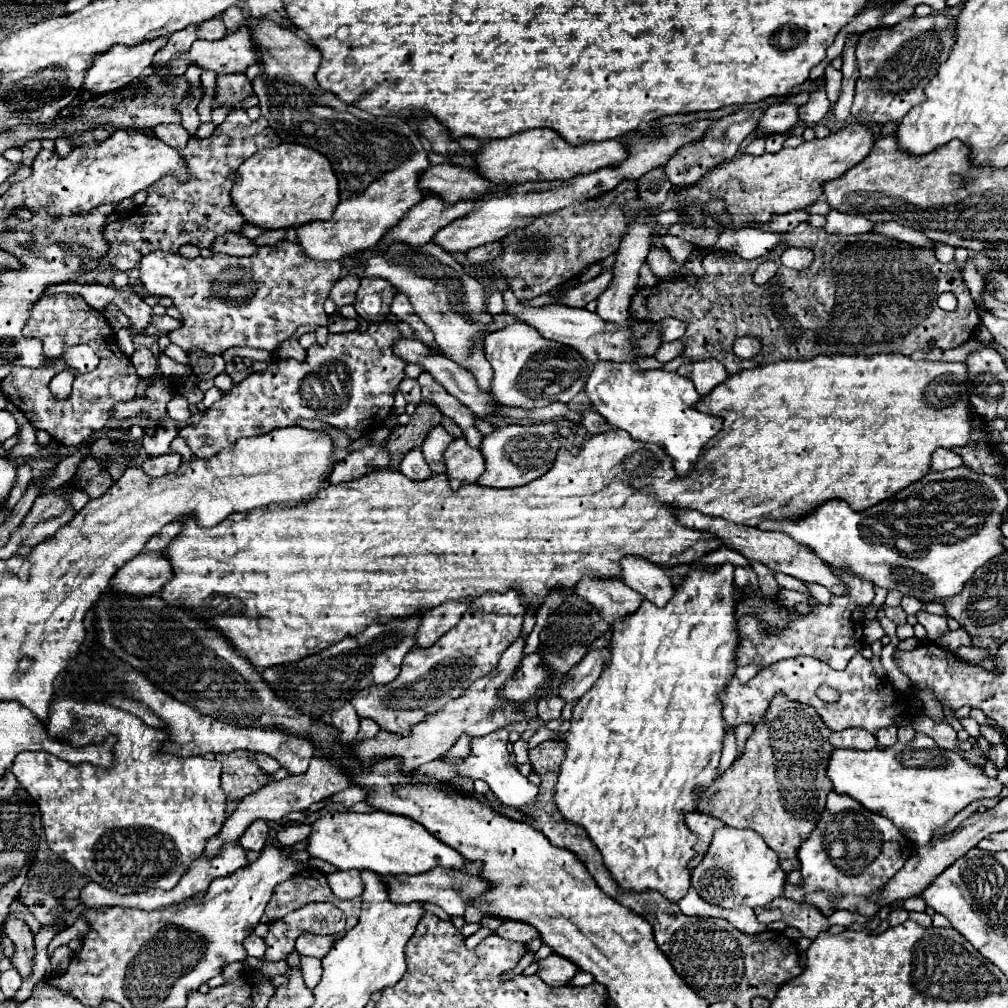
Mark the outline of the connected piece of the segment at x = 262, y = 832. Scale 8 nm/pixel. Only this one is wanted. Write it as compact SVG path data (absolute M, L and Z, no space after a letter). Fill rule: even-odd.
M256 819L248 829L246 833L240 837L240 845L244 849L252 849L252 851L260 851L266 843L266 837L268 837L268 823L264 819Z

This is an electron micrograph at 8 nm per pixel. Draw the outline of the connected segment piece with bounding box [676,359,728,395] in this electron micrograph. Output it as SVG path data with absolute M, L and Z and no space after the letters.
M704 359L696 363L682 363L676 373L688 377L700 395L708 395L716 385L720 385L728 377L726 369L718 361L712 361L712 359Z

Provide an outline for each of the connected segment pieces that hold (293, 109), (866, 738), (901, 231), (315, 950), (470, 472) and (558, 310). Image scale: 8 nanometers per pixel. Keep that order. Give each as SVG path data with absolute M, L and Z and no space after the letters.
M256 19L250 29L254 43L262 55L260 61L264 65L264 73L252 81L252 89L260 99L258 105L262 109L262 115L268 119L270 127L280 135L282 141L300 143L326 155L340 183L340 203L332 217L328 221L314 221L296 227L298 243L304 247L304 253L316 261L340 261L346 255L360 253L360 249L376 247L380 239L424 199L424 193L418 189L418 177L428 169L430 161L418 131L408 121L396 115L374 117L368 111L358 109L356 105L340 101L334 93L322 91L316 81L316 71L322 61L320 51L312 43L306 43L302 37L298 37L294 31L266 19Z
M844 729L844 731L832 733L828 741L836 747L842 747L842 749L868 751L872 745L876 747L876 737L864 729Z
M892 221L890 223L876 223L872 231L880 233L880 235L888 235L888 237L898 239L898 241L904 241L904 243L910 243L910 245L916 245L916 247L934 249L934 241L928 239L922 231L916 231L916 229L910 229L910 227L892 223Z
M302 933L298 939L296 939L296 951L300 955L310 955L310 957L318 957L322 959L332 943L338 939L338 935L314 935L314 933Z
M466 437L454 439L446 453L446 475L450 479L450 487L458 489L464 483L476 483L478 477L484 473L484 457L480 449L470 447Z
M508 289L502 293L504 295L504 313L516 317L518 321L524 321L528 325L532 325L534 329L538 329L546 339L564 343L574 347L576 351L580 351L580 355L588 361L600 361L600 359L608 359L608 361L630 361L638 355L654 355L654 351L658 349L658 345L662 343L660 339L660 325L654 327L654 331L650 335L646 335L644 339L632 339L630 329L622 329L618 325L612 323L604 323L600 321L600 317L596 313L590 313L588 309L578 309L578 307L568 307L568 305L542 305L542 307L530 307L524 305L522 301L516 299L516 295Z

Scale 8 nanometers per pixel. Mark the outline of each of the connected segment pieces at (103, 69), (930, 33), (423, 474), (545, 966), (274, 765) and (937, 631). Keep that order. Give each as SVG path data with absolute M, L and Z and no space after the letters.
M158 37L136 47L114 45L108 53L98 53L86 73L82 91L88 89L88 93L102 95L132 83L136 77L142 77L146 67L152 65L154 53L164 47L164 43L166 37Z
M932 13L928 17L906 17L894 27L878 27L860 35L856 63L860 77L852 103L852 117L858 123L902 121L902 117L924 101L924 87L946 61L956 43L958 17L952 13Z
M410 449L410 451L402 457L400 471L402 471L408 479L414 479L414 481L422 481L422 479L428 479L428 477L432 475L432 471L428 469L428 463L424 461L424 455L422 455L420 449Z
M552 953L552 955L548 955L546 959L540 961L538 975L540 975L540 979L544 979L548 985L560 987L560 985L568 985L578 971L580 971L580 969L578 969L572 961L564 959L562 955Z
M256 753L256 759L258 759L258 765L260 765L268 775L272 775L272 773L276 773L276 771L280 769L280 763L278 763L274 757L270 757L270 755Z
M920 611L916 617L918 617L918 623L924 625L924 629L928 631L930 641L938 641L944 635L944 631L948 631L948 619L946 617L932 615L928 611Z

